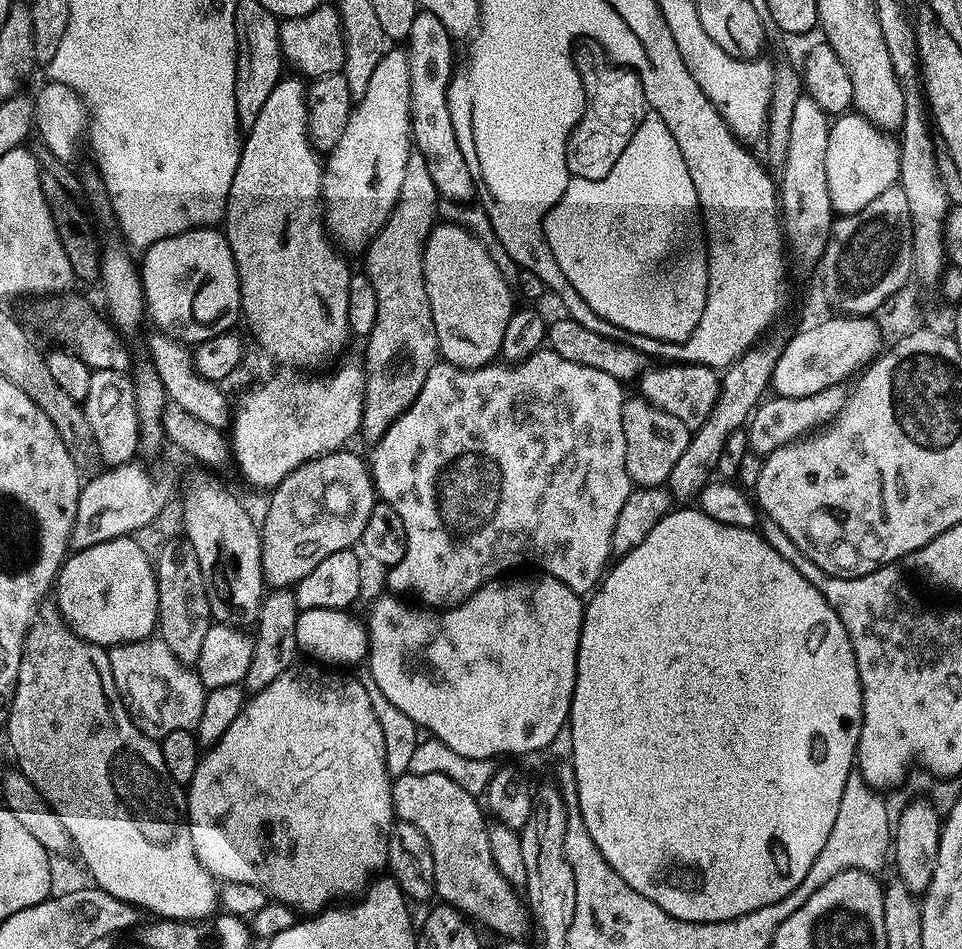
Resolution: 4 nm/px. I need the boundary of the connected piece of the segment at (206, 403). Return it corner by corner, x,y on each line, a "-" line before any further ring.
157,331
150,334
146,342
149,354
147,357
158,373
171,403
178,405
180,409
186,410
208,426
214,426
220,431
227,429
231,423
232,408
225,394
219,389
221,387
215,381
202,379
198,375
192,364
191,351
180,341
172,340

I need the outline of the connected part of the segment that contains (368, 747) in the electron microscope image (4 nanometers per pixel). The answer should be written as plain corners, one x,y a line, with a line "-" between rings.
316,662
304,663
308,664
293,664
286,670
286,674
282,674
282,678
270,682
266,690
255,693
245,703
221,740
199,757
193,778
186,785
186,815
190,826
190,838
194,842
194,854
198,854
198,862
206,866
213,878
220,882
250,882
250,886
258,886
268,893
273,901
289,905
297,913
316,914
331,901
328,900
331,896
344,896
347,892
358,891
360,887
361,891
369,883
370,877
385,867
388,859
388,834
392,831
394,823
394,809
392,780
386,766
382,726
378,726
378,718
374,714
370,694
366,694
363,679
356,677
355,680
352,676
343,676
340,673
343,671
333,670

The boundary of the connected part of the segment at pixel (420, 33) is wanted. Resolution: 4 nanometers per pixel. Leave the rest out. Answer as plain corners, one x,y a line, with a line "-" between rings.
417,11
414,26
410,26
410,34
406,41
412,87
414,148
422,154
422,158
426,158
426,170
430,170
430,178
434,178
437,193
446,200
468,202
473,199
478,180
474,169
466,166
466,157
462,155
462,146
458,146
452,115
448,109
448,86
454,75
452,47
454,41
448,35
447,26
434,14

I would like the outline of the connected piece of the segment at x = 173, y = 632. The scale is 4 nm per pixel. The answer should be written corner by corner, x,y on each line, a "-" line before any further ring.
183,538
168,540
154,556
156,573
156,589
158,590
158,636
170,646
170,654
178,662
194,666
198,662
198,653
202,651
202,641
206,638
206,630
214,622
210,602
206,598
206,586
202,578
202,566
198,566
198,554
194,554
194,546

